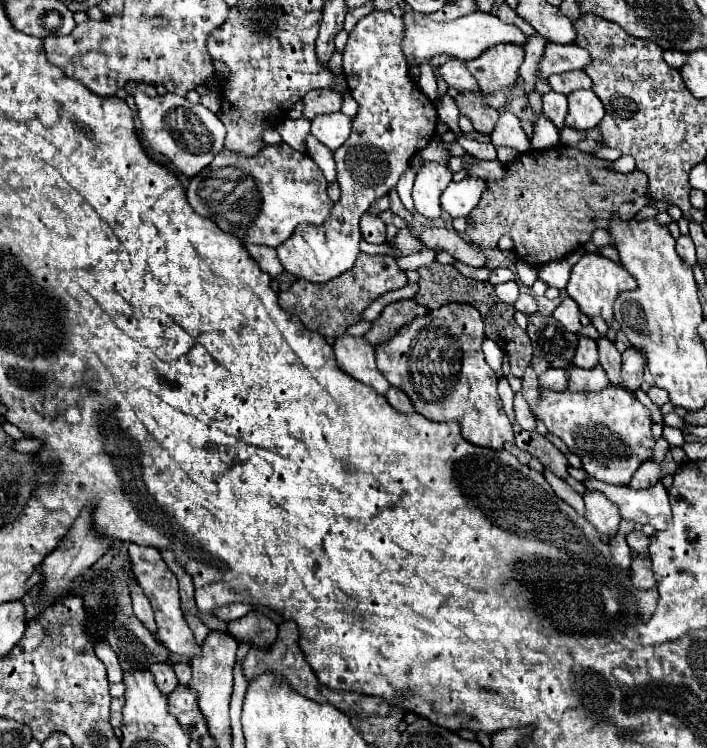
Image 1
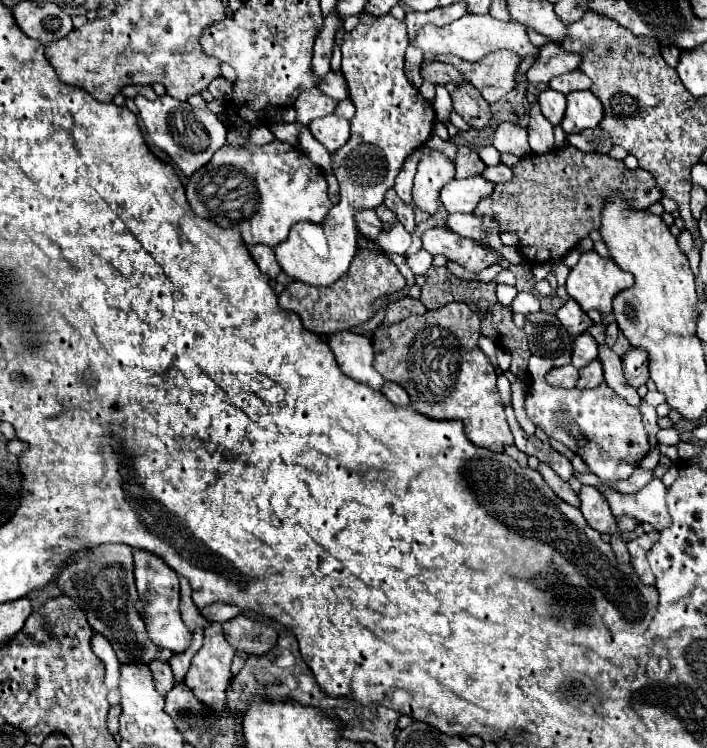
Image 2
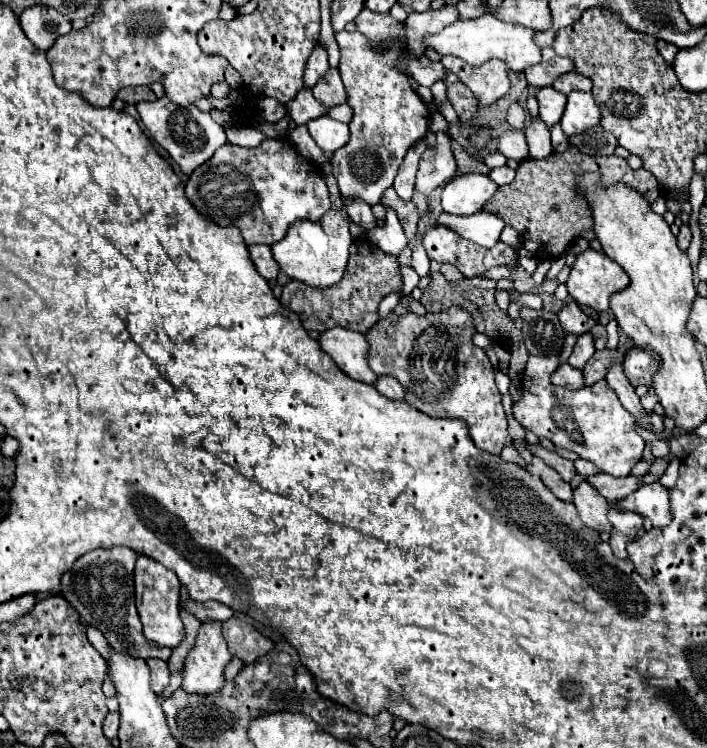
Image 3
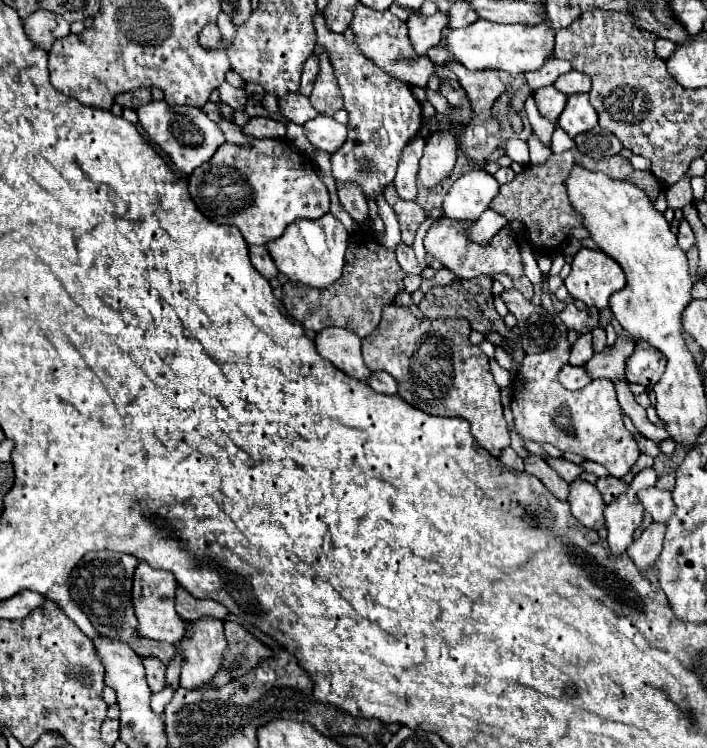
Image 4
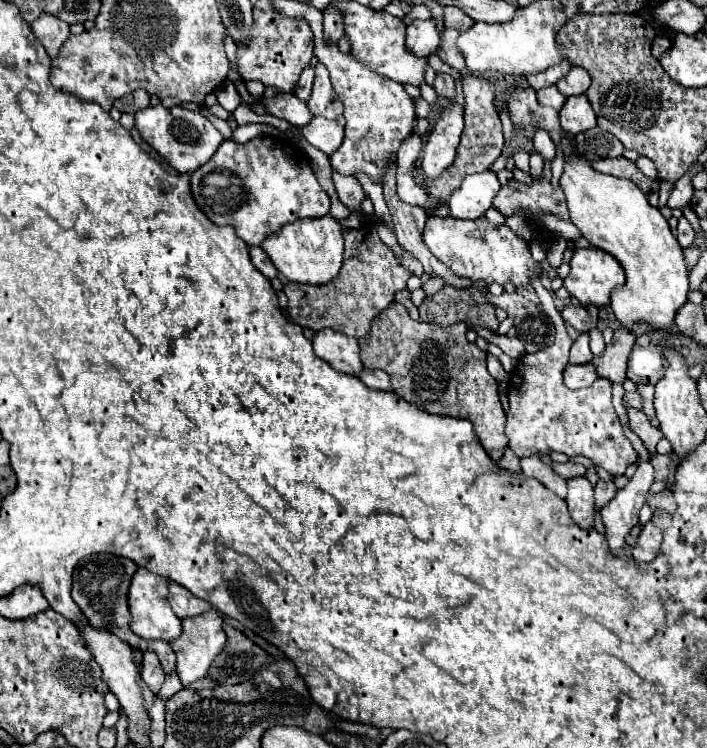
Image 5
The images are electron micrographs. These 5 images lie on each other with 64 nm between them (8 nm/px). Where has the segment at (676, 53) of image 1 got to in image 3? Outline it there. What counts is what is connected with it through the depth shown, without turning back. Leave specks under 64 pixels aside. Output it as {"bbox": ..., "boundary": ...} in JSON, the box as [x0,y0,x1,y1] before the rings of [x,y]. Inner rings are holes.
{"bbox":[658,40,678,64],"boundary":[[[658,40],[658,52],[660,52],[660,56],[668,62],[668,64],[672,64],[672,60],[674,60],[674,56],[676,56],[676,52],[678,52],[678,48],[674,46],[674,44],[668,44],[668,42],[664,42],[664,40]]]}

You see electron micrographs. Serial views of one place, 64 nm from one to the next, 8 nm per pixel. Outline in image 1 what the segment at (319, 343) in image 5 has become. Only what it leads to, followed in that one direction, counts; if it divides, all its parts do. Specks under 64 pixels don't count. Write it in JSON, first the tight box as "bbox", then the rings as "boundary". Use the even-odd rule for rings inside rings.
{"bbox":[332,334,390,396],"boundary":[[[342,334],[334,340],[332,348],[342,372],[346,372],[348,376],[362,384],[372,386],[382,396],[388,392],[390,384],[384,378],[384,374],[376,368],[374,348],[368,340],[364,340],[362,336]]]}

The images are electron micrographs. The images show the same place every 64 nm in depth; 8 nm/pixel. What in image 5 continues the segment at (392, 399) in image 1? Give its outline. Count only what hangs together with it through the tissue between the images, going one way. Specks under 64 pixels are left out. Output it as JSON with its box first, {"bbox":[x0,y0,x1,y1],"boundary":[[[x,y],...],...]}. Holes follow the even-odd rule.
{"bbox":[358,368,392,390],"boundary":[[[362,368],[360,376],[358,376],[368,388],[374,388],[374,390],[392,390],[390,388],[390,380],[388,380],[388,374],[384,370],[372,370],[372,368]]]}

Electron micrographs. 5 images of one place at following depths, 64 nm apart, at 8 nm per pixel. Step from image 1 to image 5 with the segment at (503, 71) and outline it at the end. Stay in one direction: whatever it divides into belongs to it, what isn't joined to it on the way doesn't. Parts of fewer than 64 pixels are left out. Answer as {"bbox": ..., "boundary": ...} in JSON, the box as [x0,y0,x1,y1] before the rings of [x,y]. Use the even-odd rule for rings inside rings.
{"bbox":[414,76,504,204],"boundary":[[[466,76],[466,78],[462,78],[462,90],[464,90],[464,100],[466,100],[466,104],[464,104],[464,130],[462,130],[462,140],[460,140],[454,164],[434,180],[424,180],[422,172],[414,170],[416,184],[426,188],[428,194],[438,198],[442,204],[448,204],[452,192],[460,188],[464,176],[488,170],[492,166],[492,162],[502,154],[502,148],[504,148],[502,124],[500,124],[498,112],[494,108],[494,86],[488,84],[484,78]]]}

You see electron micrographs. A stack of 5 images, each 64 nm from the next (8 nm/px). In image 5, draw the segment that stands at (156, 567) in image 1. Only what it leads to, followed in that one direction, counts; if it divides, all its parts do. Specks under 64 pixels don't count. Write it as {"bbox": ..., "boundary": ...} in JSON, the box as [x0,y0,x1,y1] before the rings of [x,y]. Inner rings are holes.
{"bbox":[128,568,182,640],"boundary":[[[138,568],[130,588],[128,588],[128,608],[130,608],[130,628],[136,636],[144,638],[144,640],[172,640],[176,636],[180,636],[182,632],[182,624],[180,618],[176,618],[176,614],[172,612],[168,600],[168,580],[154,576],[152,572]]]}

